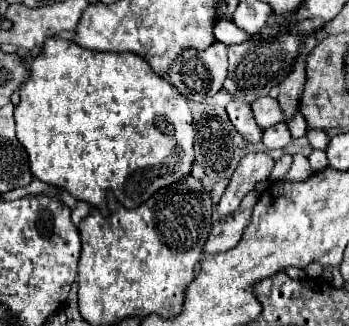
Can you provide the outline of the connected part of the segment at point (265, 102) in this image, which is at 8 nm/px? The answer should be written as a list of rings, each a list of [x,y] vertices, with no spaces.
[[[262,97],[258,101],[252,103],[252,111],[254,111],[254,119],[262,129],[268,129],[280,121],[284,121],[284,113],[278,105],[276,99],[272,97]]]

